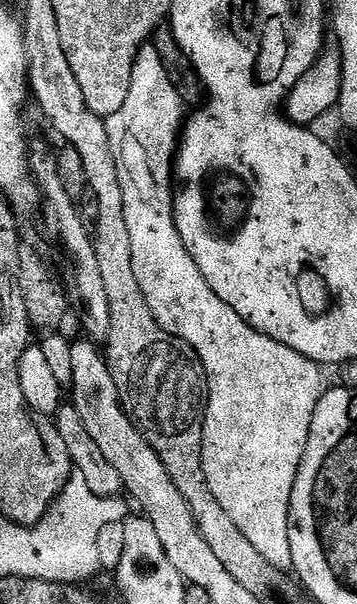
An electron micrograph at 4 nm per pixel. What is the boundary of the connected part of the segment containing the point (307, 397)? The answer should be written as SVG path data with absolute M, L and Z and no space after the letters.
M152 43L143 45L142 49L136 55L136 63L132 67L132 83L128 87L128 99L124 99L124 107L116 111L116 115L105 118L108 139L112 143L112 155L116 155L116 171L120 171L120 191L124 193L124 220L128 223L128 236L132 243L132 267L136 271L136 279L140 282L140 291L144 291L144 299L148 299L148 307L152 307L152 315L172 335L184 339L200 355L204 363L204 371L208 379L210 388L210 397L206 400L206 422L204 423L204 435L202 436L202 466L204 475L208 479L208 487L212 495L216 495L224 511L235 521L236 527L244 531L248 541L268 559L279 571L293 570L292 547L290 546L290 500L292 499L292 487L296 483L296 475L300 463L304 459L304 451L308 447L308 435L312 431L312 415L320 403L324 392L322 385L323 370L312 359L300 355L300 351L292 351L292 347L284 347L284 343L276 343L276 339L268 339L260 331L256 331L200 275L200 267L196 267L196 259L188 255L188 247L184 247L184 239L180 239L180 231L176 227L174 218L174 194L176 192L176 154L180 144L180 134L184 128L184 106L180 95L176 95L176 87L172 87L172 79L168 79L168 71L164 71L164 63L160 63L160 54L156 52L156 47Z

